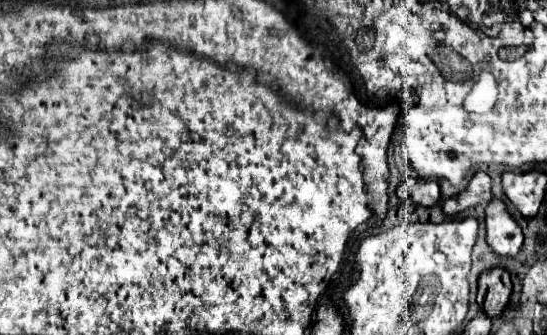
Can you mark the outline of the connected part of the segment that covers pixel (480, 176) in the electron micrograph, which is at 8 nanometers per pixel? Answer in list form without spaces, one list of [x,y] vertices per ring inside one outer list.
[[[478,171],[477,174],[474,174],[470,183],[471,187],[474,187],[474,191],[489,191],[489,200],[492,199],[492,179],[491,177],[483,172]]]

